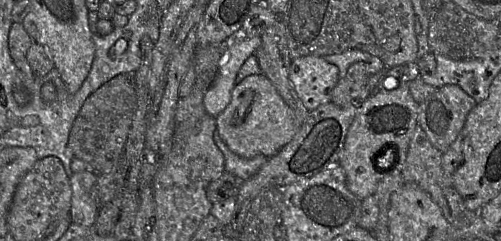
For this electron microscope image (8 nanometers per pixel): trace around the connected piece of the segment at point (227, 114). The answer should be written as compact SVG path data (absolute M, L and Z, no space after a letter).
M264 74L247 76L232 90L232 98L216 118L221 139L236 155L250 159L257 155L274 156L298 131L292 110L284 102L272 82Z

